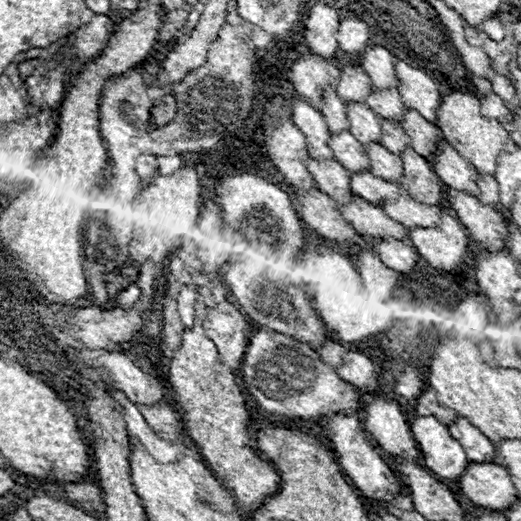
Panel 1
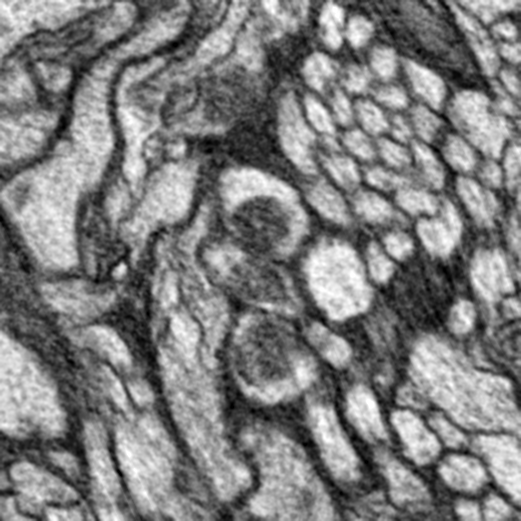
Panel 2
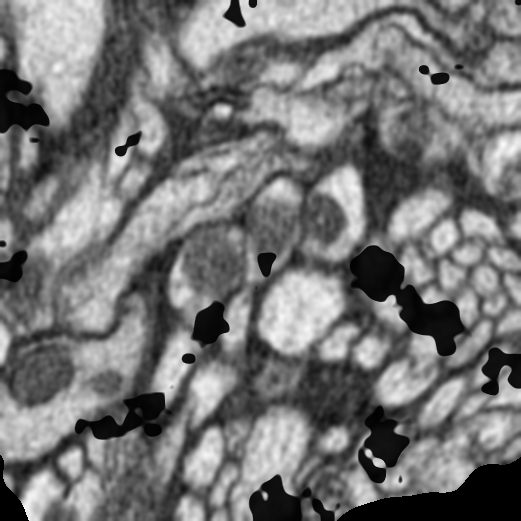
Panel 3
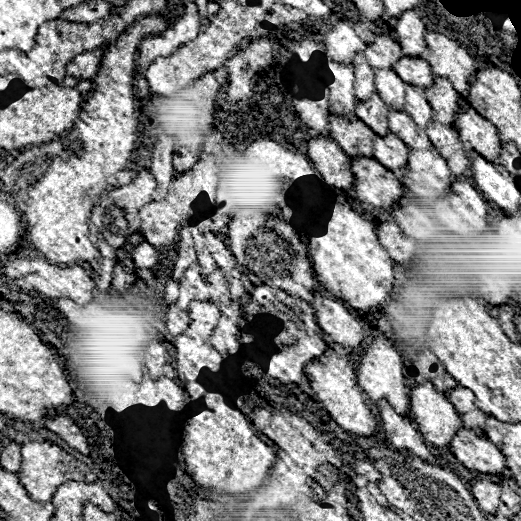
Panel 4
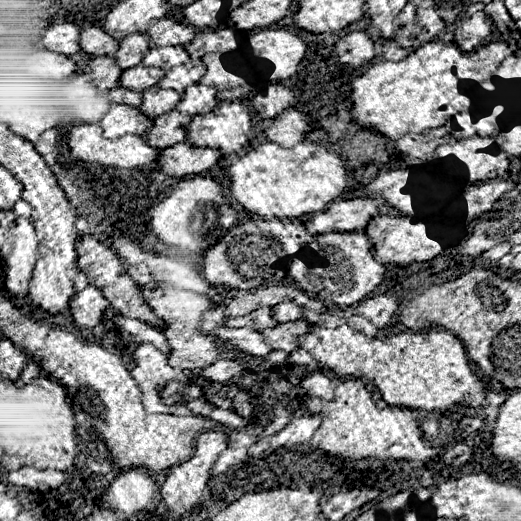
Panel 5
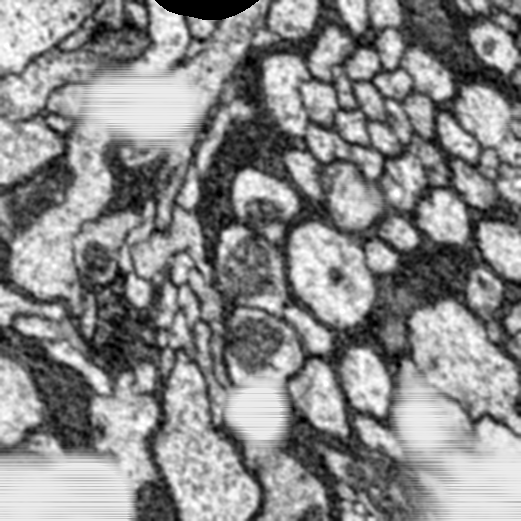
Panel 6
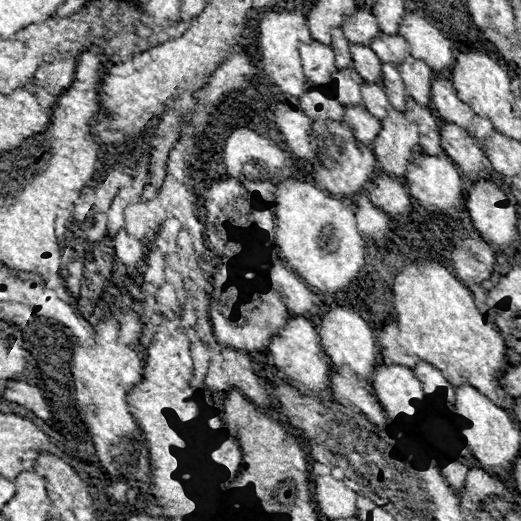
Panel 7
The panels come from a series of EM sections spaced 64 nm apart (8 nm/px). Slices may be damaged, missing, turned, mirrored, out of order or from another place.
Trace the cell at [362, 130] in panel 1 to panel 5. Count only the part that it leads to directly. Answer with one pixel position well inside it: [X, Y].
[140, 77]

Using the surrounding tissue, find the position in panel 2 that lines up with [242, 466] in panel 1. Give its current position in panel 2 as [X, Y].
[221, 457]

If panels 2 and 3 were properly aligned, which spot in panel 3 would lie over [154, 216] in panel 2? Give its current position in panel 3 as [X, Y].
[293, 115]

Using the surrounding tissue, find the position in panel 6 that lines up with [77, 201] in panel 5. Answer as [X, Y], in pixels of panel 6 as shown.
[223, 87]

